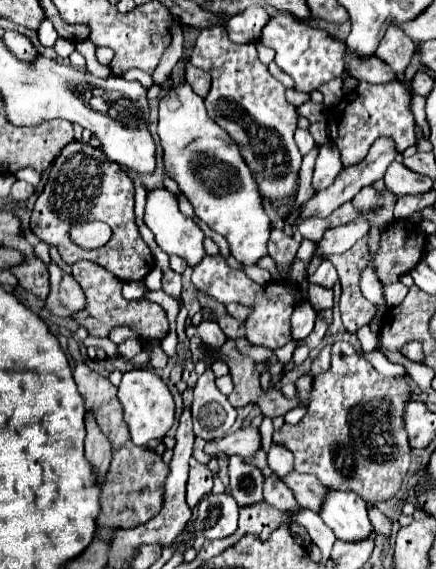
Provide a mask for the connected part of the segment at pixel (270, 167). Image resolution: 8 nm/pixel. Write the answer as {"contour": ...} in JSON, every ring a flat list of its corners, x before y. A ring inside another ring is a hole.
{"contour":[[219,26,201,30,191,54,191,64,211,74,211,90,205,96,207,114,239,146,245,164,259,184,259,192,273,204,279,218,283,218,295,206,297,174,303,158,293,142,297,112,295,106,285,100,285,86,259,62,255,42,233,44,227,40,225,28]]}

